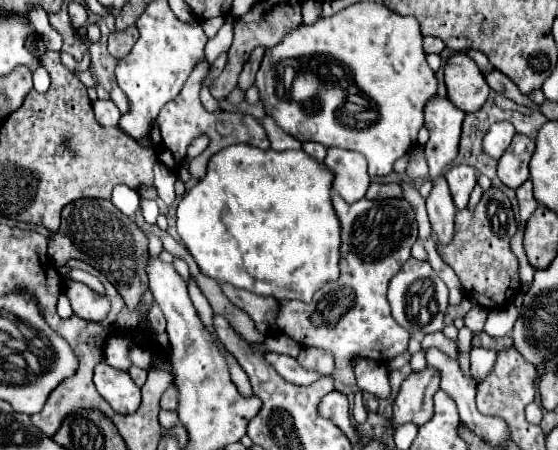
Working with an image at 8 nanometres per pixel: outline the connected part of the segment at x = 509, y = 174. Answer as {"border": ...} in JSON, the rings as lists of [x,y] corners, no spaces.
{"border":[[[517,133],[511,141],[511,145],[507,147],[507,151],[503,153],[503,157],[499,159],[497,165],[497,175],[499,179],[511,187],[517,189],[521,187],[521,183],[525,183],[529,179],[529,159],[535,151],[535,141],[529,139],[527,135]]]}

